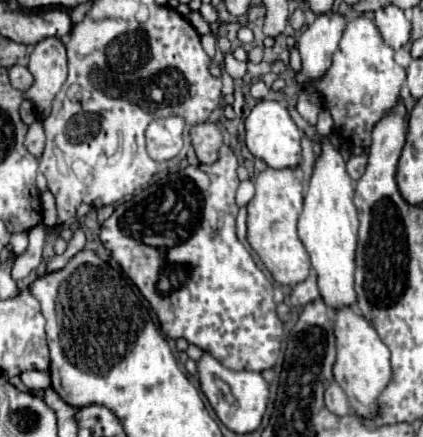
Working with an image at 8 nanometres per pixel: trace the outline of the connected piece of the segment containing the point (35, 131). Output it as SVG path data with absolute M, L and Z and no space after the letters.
M36 120L36 122L28 128L24 146L26 146L26 150L28 150L36 160L42 158L42 152L44 152L44 130L42 130L42 122L40 122L40 120Z

